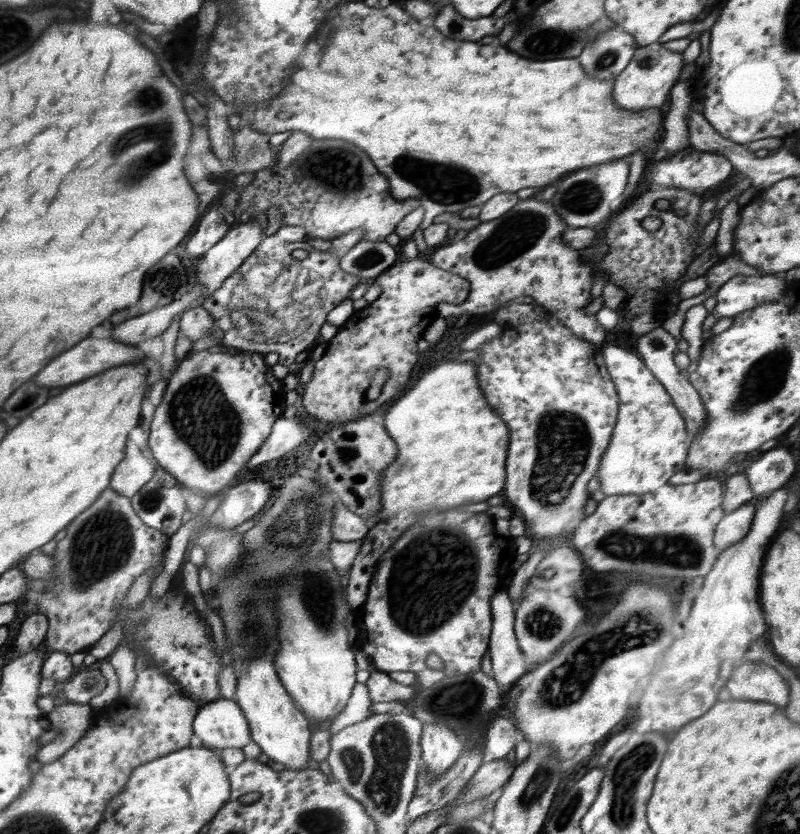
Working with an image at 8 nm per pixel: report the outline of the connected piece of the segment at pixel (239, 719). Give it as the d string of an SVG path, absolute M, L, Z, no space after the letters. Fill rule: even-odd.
M220 698L204 704L196 713L193 733L203 746L214 750L243 748L251 741L250 726L234 700Z

